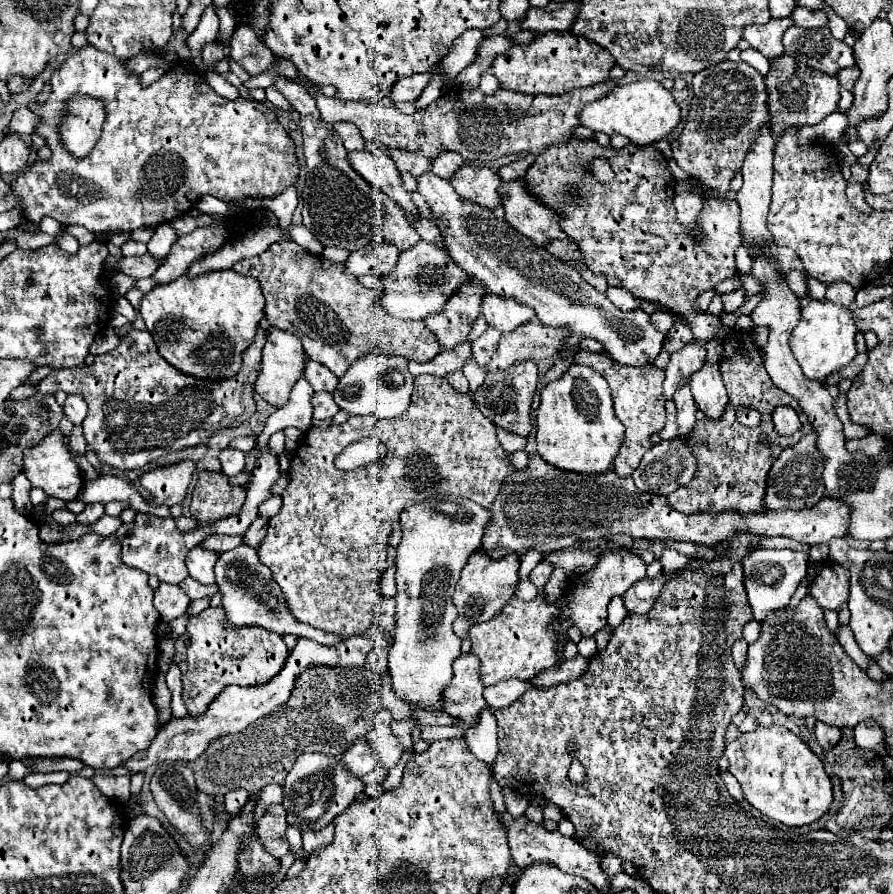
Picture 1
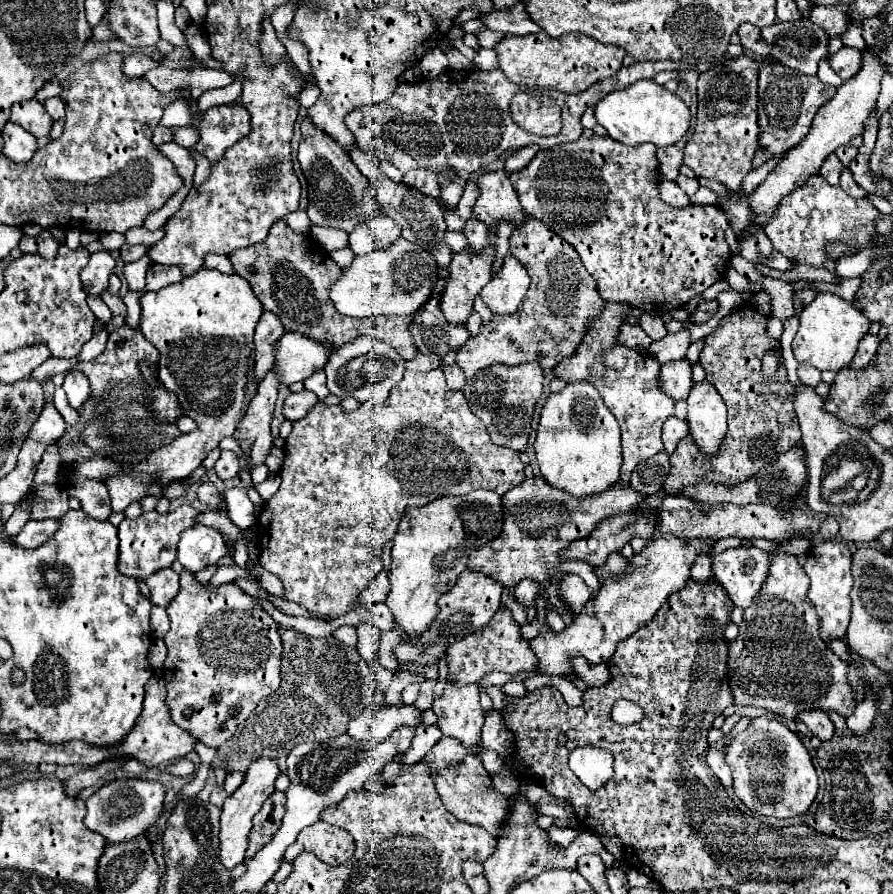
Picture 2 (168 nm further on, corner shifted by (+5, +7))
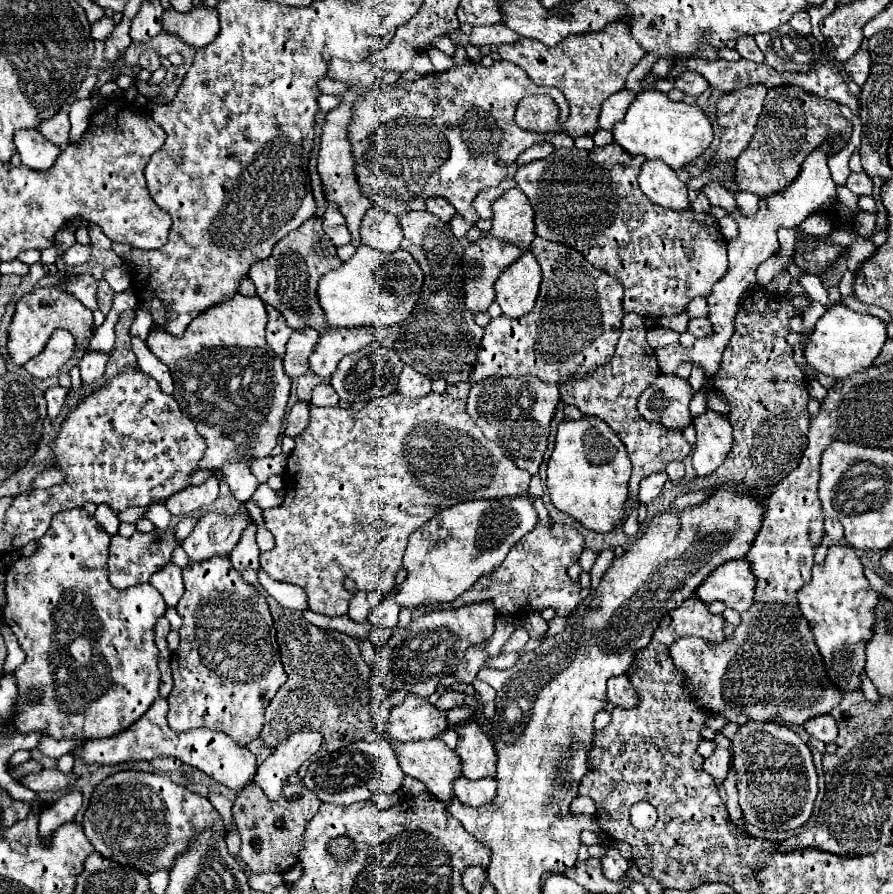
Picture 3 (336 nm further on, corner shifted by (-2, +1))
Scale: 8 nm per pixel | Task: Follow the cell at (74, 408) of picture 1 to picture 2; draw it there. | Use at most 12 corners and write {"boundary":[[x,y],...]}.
{"boundary":[[67,372],[63,390],[69,406],[79,410],[89,400],[89,380]]}

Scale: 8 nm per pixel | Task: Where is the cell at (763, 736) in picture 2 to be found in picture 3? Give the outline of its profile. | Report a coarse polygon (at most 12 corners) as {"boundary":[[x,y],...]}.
{"boundary":[[784,724],[732,742],[744,820],[796,830],[812,814],[812,752]]}

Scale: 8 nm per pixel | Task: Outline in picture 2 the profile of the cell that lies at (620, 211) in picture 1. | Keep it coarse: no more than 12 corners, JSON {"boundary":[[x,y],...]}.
{"boundary":[[653,144],[509,174],[603,300],[663,316],[721,280],[719,206],[661,200]]}

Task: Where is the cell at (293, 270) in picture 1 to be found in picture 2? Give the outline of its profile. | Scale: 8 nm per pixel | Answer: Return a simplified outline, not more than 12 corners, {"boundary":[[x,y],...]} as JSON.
{"boundary":[[283,220],[229,254],[263,310],[331,354],[365,334],[405,360],[409,316],[351,318],[343,276],[313,236]]}

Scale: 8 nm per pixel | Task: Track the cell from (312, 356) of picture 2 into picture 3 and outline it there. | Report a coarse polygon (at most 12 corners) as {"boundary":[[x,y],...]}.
{"boundary":[[378,326],[332,328],[310,370],[330,378],[338,362],[376,342]]}

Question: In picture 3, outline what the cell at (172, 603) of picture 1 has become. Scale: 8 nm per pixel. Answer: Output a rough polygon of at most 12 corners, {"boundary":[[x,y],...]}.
{"boundary":[[176,564],[158,570],[150,584],[166,606],[184,594],[182,570]]}

